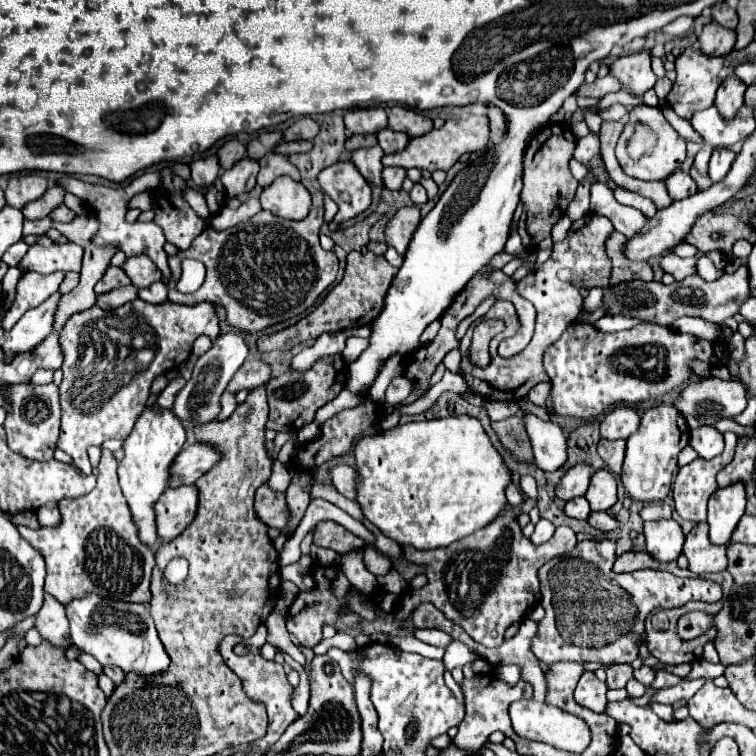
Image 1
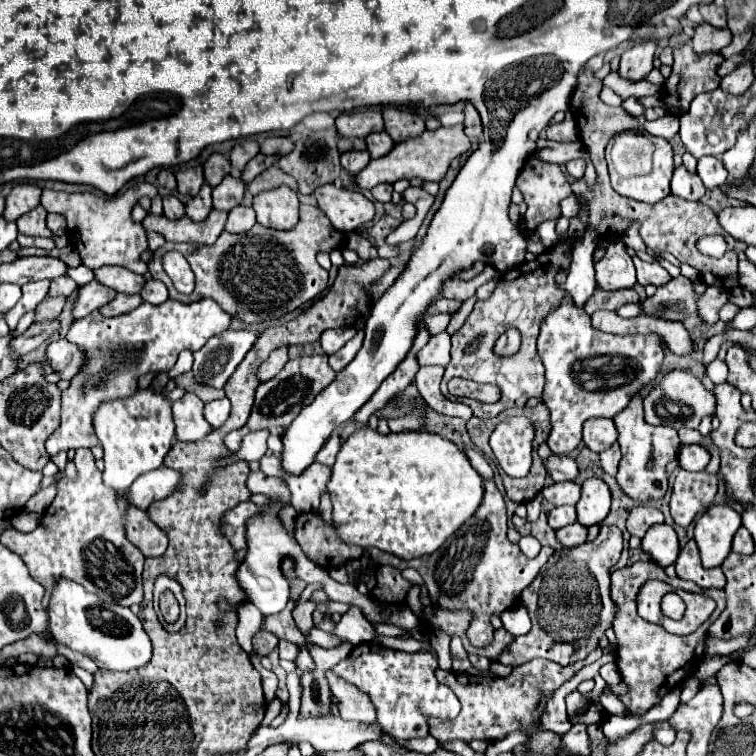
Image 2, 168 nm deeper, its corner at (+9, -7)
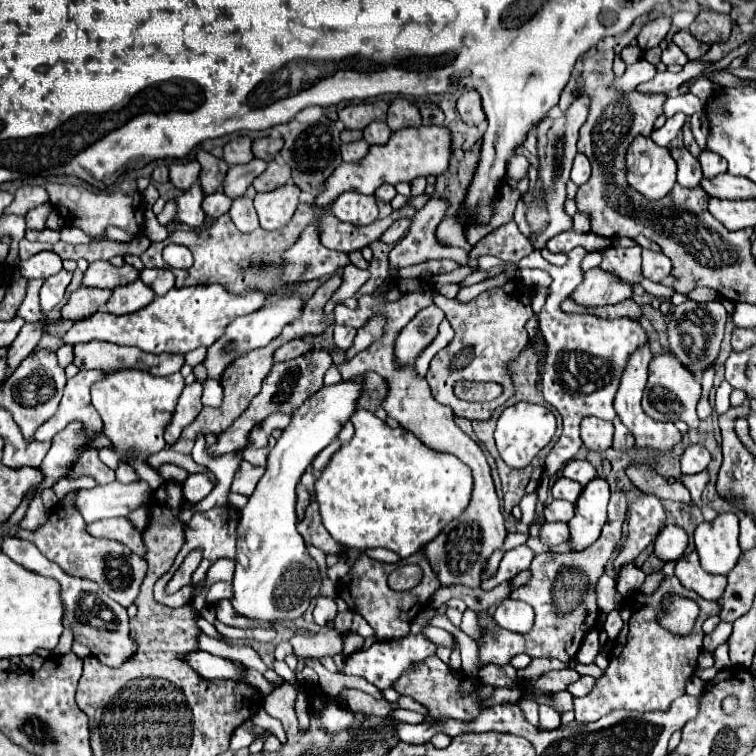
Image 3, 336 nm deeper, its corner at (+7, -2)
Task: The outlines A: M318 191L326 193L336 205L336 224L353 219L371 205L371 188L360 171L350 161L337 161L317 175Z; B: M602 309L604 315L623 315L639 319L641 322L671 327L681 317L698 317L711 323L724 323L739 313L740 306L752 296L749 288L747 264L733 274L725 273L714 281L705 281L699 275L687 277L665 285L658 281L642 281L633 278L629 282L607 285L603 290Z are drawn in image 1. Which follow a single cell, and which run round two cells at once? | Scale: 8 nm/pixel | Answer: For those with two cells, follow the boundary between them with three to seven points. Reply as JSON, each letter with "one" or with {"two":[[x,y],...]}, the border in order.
{"A":"one","B":"one"}

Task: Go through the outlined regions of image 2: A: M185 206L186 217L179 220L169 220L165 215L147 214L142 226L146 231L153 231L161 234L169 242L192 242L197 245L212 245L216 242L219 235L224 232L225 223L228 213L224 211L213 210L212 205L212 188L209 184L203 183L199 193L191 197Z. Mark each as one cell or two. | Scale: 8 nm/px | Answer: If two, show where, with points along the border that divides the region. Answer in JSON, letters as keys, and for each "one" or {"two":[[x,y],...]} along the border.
{"A":{"two":[[212,209],[199,221],[195,221],[188,216],[186,217]]}}

